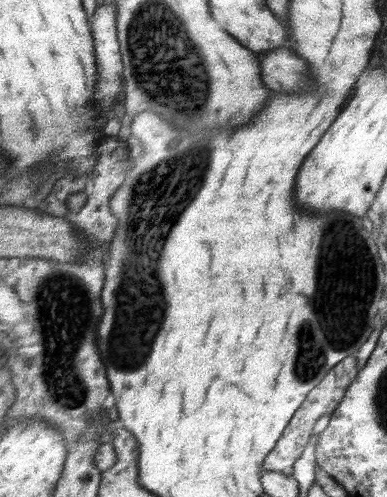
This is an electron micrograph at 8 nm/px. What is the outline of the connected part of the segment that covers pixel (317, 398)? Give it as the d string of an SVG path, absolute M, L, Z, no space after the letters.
M355 354L350 357L345 357L326 373L324 379L322 379L314 389L310 390L310 393L308 393L306 399L302 402L300 409L295 411L294 417L292 417L288 425L284 428L282 437L278 438L274 448L272 448L266 458L264 458L263 470L291 476L294 463L296 463L300 455L302 455L312 435L314 424L322 415L328 415L328 413L332 413L334 409L338 407L338 403L342 401L342 397L344 397L348 385L356 379L358 372L357 355Z

